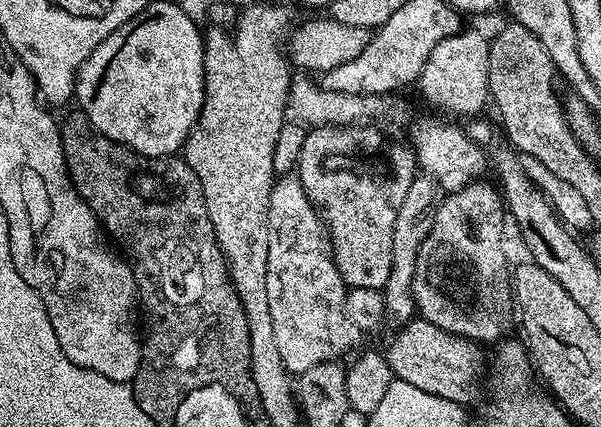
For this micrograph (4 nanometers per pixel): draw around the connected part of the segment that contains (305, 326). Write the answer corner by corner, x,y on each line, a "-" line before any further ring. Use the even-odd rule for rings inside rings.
281,175
270,190
265,283
272,328
287,371
299,374
344,353
358,336
346,312
348,287
335,266
329,235
297,175

